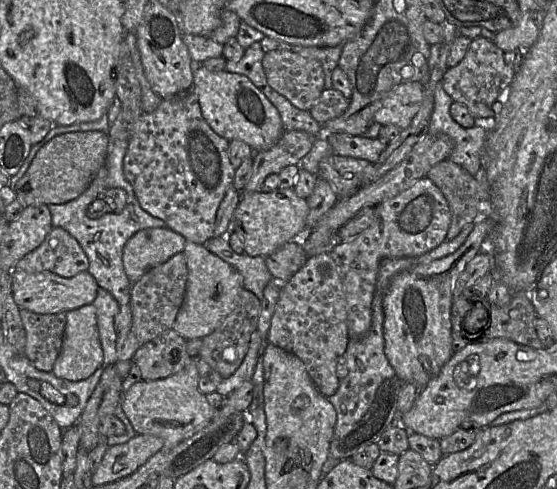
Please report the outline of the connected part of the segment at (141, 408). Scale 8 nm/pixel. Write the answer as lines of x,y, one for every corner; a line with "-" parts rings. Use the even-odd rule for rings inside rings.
191,358
184,369
174,375
157,380
141,380
133,384
123,391
120,406
137,434
150,434
160,437
164,442
163,447
171,449
204,428
216,412
216,408
207,401
206,395
200,392
198,380
199,373
196,358

